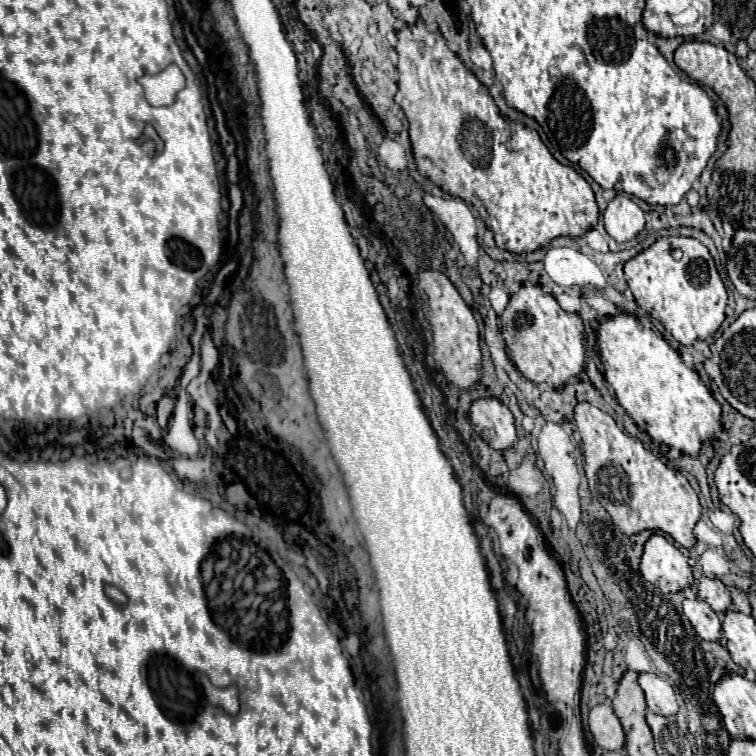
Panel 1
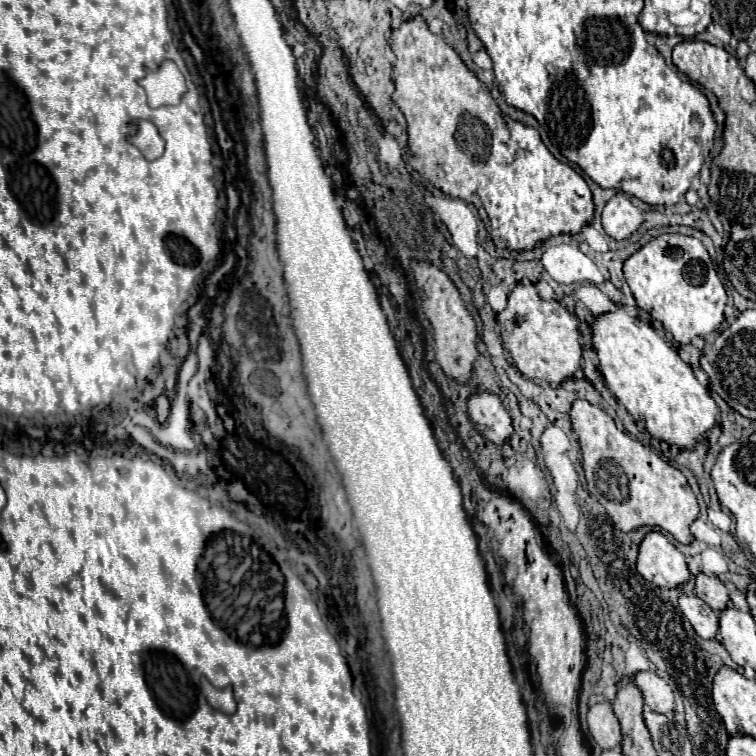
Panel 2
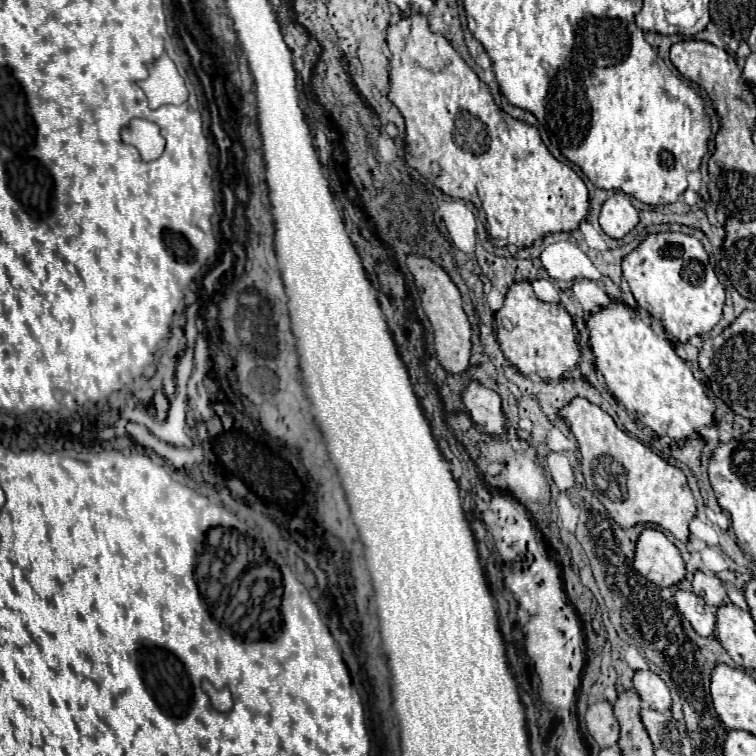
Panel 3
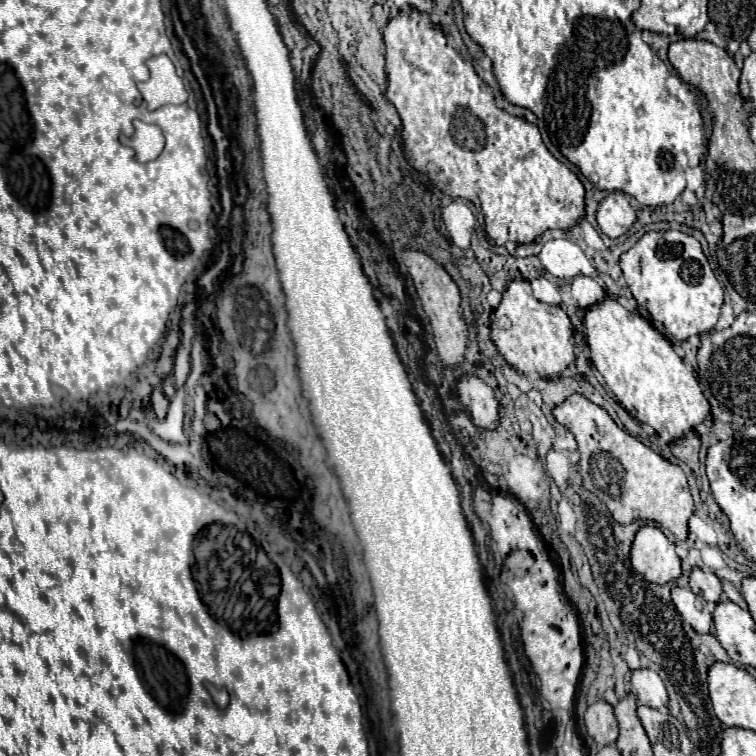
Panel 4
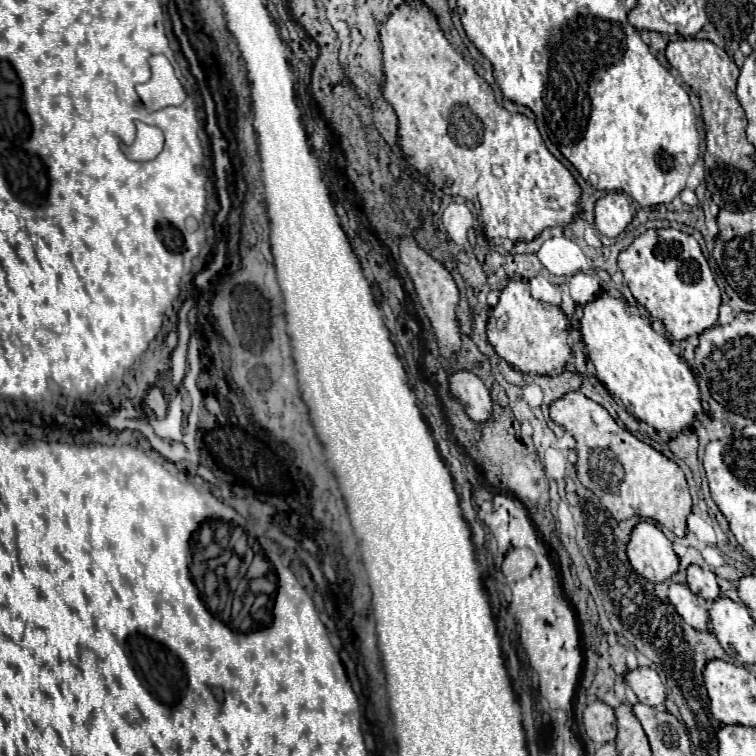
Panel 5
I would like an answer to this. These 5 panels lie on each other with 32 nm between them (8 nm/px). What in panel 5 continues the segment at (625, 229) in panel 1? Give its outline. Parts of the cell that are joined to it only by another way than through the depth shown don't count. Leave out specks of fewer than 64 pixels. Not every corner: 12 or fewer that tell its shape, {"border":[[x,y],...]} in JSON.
{"border":[[622,192],[594,206],[596,230],[616,238],[632,220]]}

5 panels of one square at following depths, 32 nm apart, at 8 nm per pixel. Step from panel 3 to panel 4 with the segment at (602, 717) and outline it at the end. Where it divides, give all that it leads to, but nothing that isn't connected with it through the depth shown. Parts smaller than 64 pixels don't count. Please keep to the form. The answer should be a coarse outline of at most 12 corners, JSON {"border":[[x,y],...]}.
{"border":[[604,700],[586,708],[584,724],[598,746],[614,744],[618,722]]}

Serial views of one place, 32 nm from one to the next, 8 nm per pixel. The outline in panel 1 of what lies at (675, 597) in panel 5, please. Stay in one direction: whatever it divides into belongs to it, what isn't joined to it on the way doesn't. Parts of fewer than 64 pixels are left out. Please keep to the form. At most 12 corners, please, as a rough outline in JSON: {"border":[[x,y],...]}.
{"border":[[684,598],[682,610],[702,640],[720,640],[716,612]]}

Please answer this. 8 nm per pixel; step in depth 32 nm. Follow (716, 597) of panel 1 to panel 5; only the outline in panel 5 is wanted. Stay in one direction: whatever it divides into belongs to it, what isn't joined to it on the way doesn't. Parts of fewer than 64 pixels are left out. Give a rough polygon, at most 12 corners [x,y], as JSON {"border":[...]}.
{"border":[[696,564],[686,568],[686,584],[704,600],[720,596],[716,574]]}

